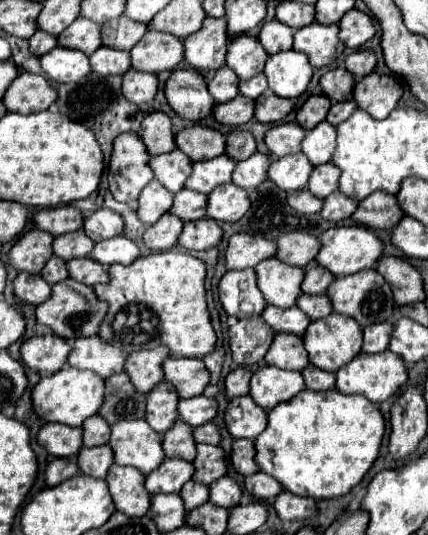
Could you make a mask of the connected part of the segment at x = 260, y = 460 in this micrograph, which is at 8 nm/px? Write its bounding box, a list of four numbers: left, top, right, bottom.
[254,390,384,498]

